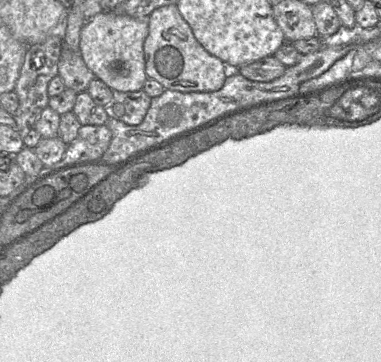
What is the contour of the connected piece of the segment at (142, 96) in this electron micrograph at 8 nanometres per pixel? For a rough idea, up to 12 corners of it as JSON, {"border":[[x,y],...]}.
{"border":[[142,90],[112,92],[109,118],[140,124],[151,104]]}

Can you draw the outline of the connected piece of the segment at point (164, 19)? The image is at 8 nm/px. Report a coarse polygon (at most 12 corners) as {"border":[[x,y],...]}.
{"border":[[177,5],[148,17],[145,71],[165,89],[214,92],[229,74]]}

